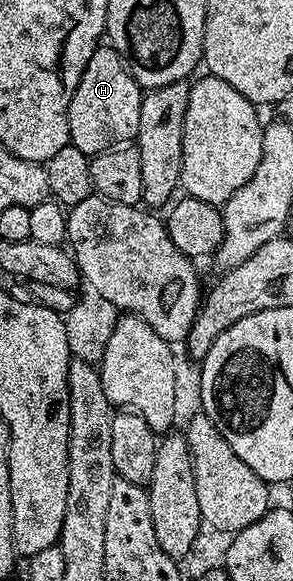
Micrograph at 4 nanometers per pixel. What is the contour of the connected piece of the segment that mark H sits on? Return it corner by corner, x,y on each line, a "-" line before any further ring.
110,46
96,48
69,102
69,143
89,158
120,144
132,143
139,135
144,95
144,89
132,78
127,65

